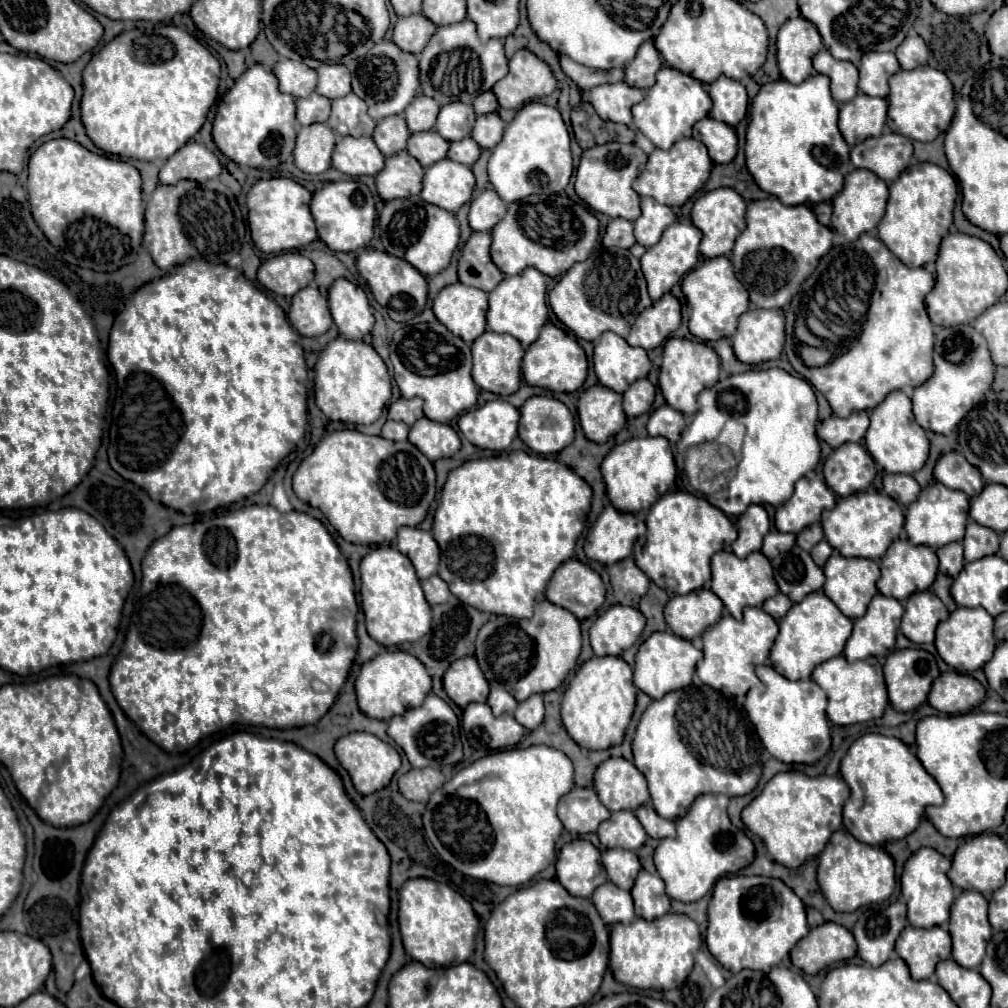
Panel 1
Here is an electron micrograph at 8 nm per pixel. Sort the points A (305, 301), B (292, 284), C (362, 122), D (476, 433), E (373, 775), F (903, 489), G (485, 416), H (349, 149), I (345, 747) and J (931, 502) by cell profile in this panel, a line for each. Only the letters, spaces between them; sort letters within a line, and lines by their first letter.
A
B
C
D G
E I
F
H
J

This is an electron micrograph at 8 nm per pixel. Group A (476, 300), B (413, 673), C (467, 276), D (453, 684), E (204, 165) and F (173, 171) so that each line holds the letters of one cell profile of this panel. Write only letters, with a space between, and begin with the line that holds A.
A
B
C
D
E F

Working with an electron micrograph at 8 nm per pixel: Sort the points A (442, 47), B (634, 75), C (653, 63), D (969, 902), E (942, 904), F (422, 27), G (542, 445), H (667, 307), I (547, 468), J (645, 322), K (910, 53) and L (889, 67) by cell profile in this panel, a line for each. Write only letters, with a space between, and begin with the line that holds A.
A
B C
D
E
F
G
H J
I
K
L

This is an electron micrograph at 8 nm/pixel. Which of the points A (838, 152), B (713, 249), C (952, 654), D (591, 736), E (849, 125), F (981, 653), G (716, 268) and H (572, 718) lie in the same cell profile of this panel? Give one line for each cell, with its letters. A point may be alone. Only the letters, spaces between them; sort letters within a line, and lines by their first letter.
A
B
C F
D H
E
G

